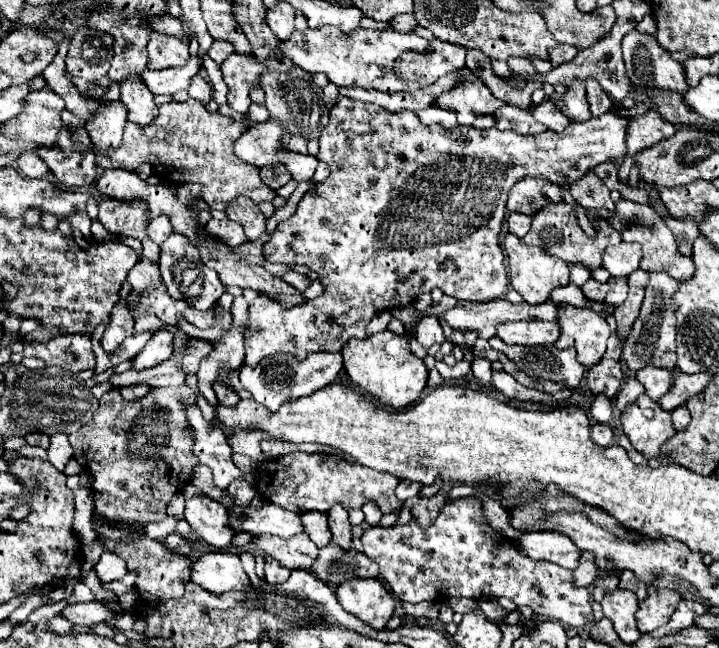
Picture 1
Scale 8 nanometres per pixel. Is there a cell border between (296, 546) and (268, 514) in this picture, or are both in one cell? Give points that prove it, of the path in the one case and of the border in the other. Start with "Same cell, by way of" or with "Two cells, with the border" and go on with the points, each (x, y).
Two cells, with the border (253, 537), (261, 535), (274, 535), (279, 536), (280, 538), (289, 538), (292, 536), (296, 536), (296, 534), (306, 534)

